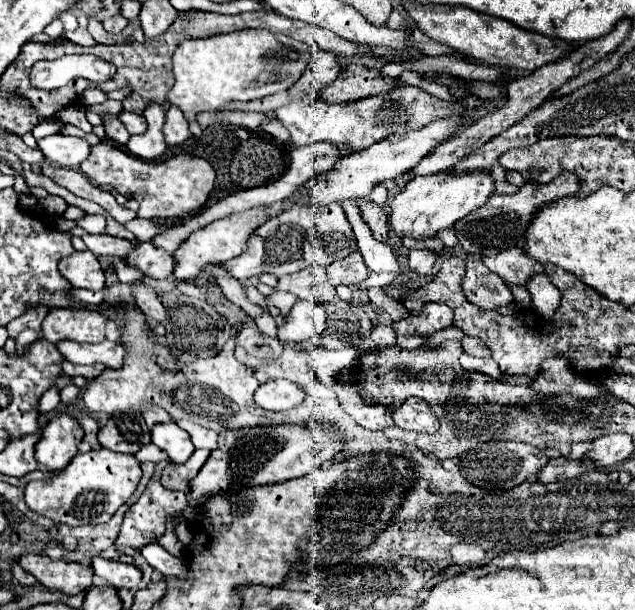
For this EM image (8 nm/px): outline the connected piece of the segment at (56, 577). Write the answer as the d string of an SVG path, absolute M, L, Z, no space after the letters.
M25 554L17 558L17 564L31 572L45 588L59 590L65 594L79 594L91 588L93 568L79 562L51 560L45 554Z

